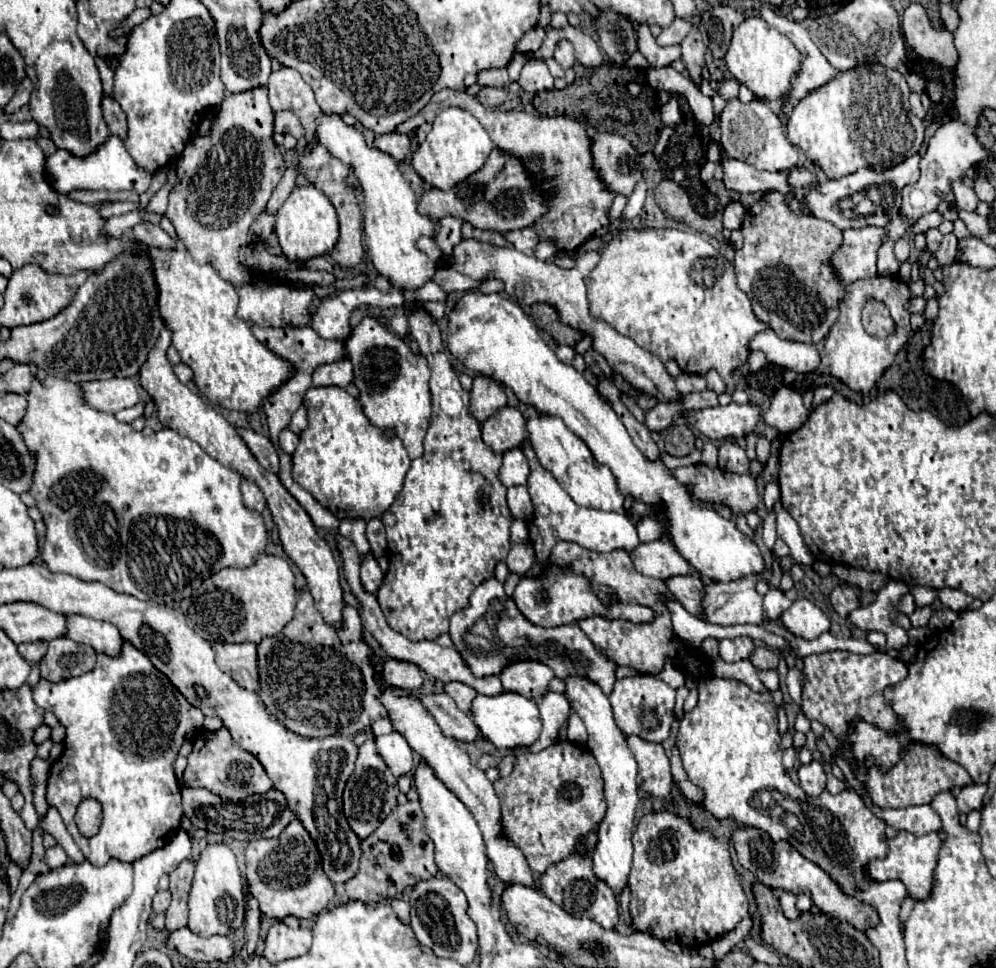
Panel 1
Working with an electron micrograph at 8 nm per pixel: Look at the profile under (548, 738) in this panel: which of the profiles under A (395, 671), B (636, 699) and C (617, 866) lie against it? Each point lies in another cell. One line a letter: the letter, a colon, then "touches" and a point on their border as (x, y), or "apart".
A: apart
B: apart
C: touches (568, 700)

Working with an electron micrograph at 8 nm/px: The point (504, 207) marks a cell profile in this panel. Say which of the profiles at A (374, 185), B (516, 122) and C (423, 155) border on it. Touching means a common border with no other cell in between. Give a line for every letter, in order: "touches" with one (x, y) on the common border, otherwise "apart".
A: touches (420, 212)
B: touches (523, 166)
C: touches (463, 179)

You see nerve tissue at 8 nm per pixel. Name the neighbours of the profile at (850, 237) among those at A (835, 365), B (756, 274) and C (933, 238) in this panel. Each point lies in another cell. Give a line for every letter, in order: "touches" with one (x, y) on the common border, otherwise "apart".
A: touches (860, 278)
B: touches (830, 258)
C: apart

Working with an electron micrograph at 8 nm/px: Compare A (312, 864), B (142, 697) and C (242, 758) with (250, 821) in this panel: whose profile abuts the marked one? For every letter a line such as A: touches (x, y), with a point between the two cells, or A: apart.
A: touches (273, 837)
B: touches (181, 801)
C: touches (221, 798)

